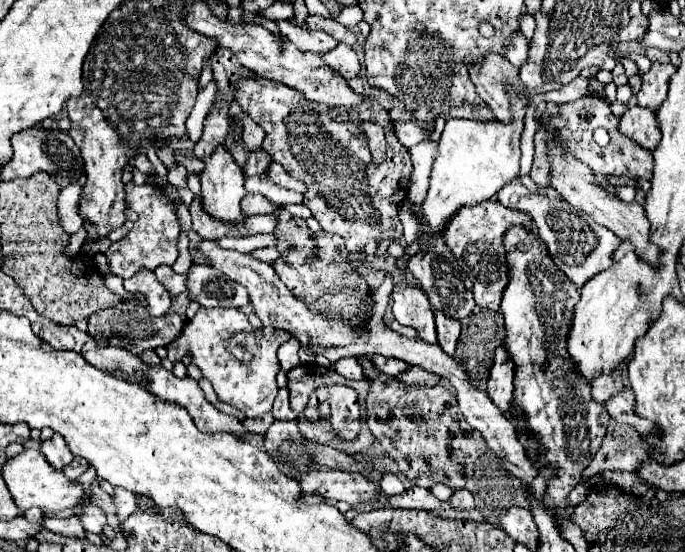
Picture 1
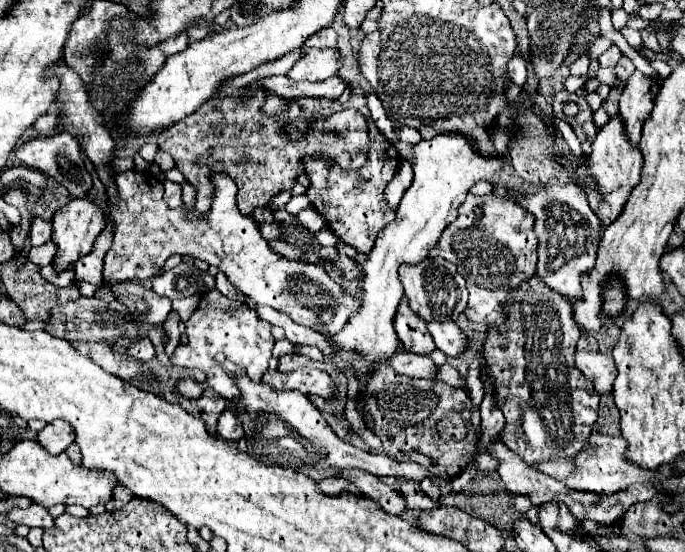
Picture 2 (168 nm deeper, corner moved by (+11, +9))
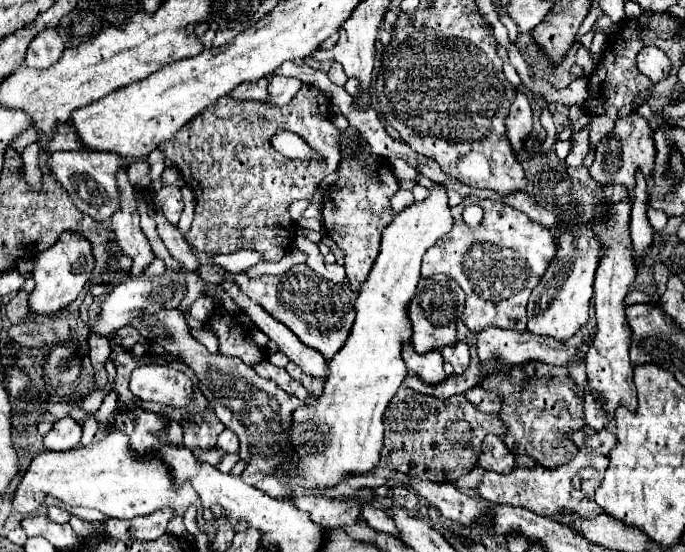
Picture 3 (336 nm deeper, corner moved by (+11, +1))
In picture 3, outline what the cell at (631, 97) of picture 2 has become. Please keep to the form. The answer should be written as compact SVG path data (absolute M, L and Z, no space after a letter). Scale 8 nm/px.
M628 114L626 118L616 120L616 126L610 132L610 136L604 136L596 144L596 160L590 166L590 174L596 182L620 182L632 190L636 168L642 168L644 174L652 174L654 156L656 156L656 148L654 148L652 128L642 116Z

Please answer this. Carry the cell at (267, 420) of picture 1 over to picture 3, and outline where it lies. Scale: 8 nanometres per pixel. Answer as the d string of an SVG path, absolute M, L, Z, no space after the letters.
M224 430L218 436L218 448L222 448L224 452L238 452L238 438L236 434L232 434L232 430Z

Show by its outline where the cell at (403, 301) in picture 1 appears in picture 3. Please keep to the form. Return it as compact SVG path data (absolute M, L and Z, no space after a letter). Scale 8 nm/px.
M404 344L402 358L404 358L408 370L414 372L416 376L420 376L428 384L436 384L436 382L446 378L444 368L442 368L444 360L442 360L438 350L430 350L426 354L418 354L412 344Z

